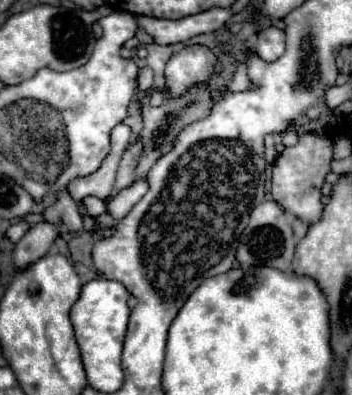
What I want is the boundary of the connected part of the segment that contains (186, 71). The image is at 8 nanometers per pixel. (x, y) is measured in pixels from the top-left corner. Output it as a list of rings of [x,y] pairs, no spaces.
[[[192,45],[174,55],[166,65],[166,89],[172,95],[184,93],[192,83],[206,83],[216,57],[210,49]]]

